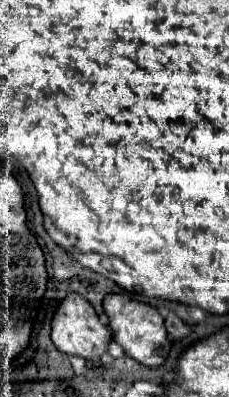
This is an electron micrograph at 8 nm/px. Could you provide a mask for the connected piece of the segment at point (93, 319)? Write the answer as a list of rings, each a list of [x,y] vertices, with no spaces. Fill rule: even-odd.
[[[69,293],[53,317],[51,339],[61,353],[77,355],[77,357],[97,363],[107,353],[107,345],[111,341],[111,331],[107,329],[107,325],[103,325],[99,321],[99,315],[95,313],[95,309],[79,293]]]

